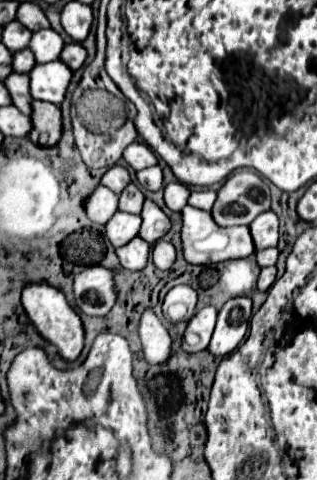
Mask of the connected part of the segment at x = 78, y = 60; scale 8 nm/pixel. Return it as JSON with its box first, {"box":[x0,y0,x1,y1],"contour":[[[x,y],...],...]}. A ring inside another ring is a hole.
{"box":[59,43,87,69],"contour":[[[79,43],[65,45],[63,51],[61,51],[61,55],[59,55],[59,59],[63,63],[67,63],[67,67],[71,67],[71,69],[79,69],[83,65],[85,57],[87,57],[87,51]]]}

